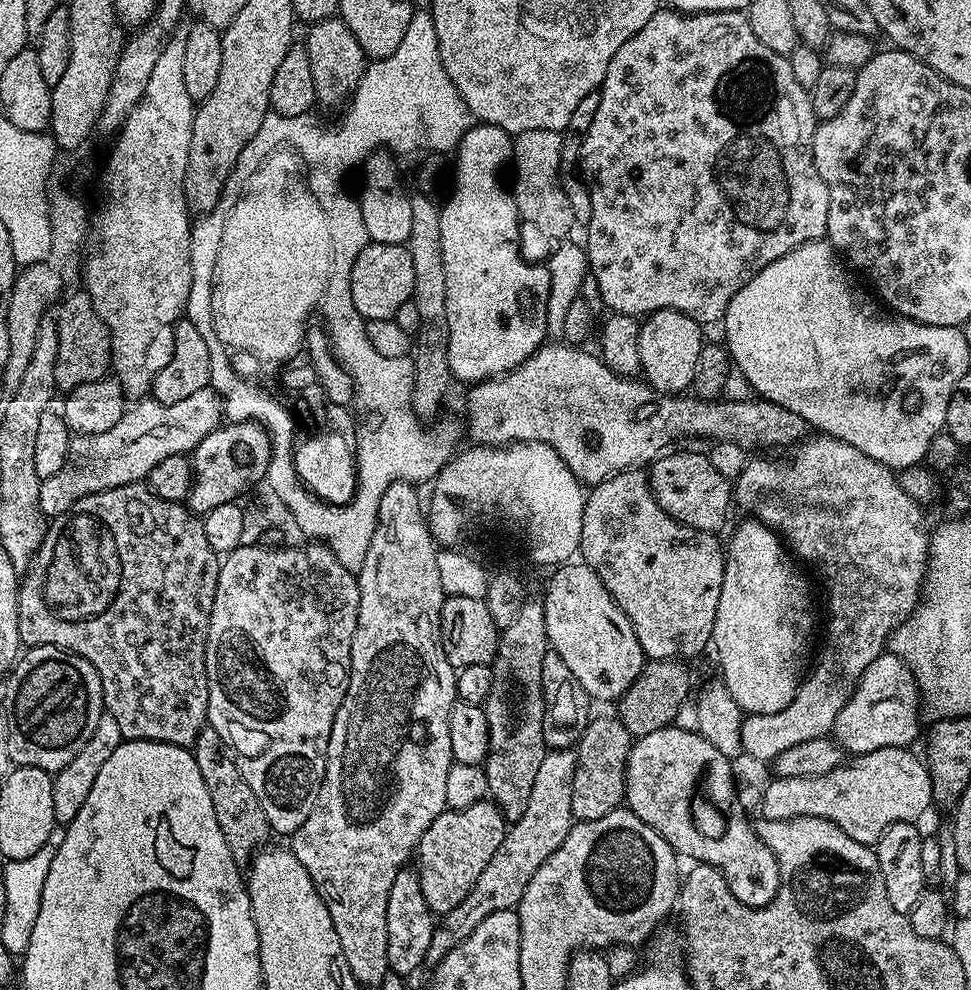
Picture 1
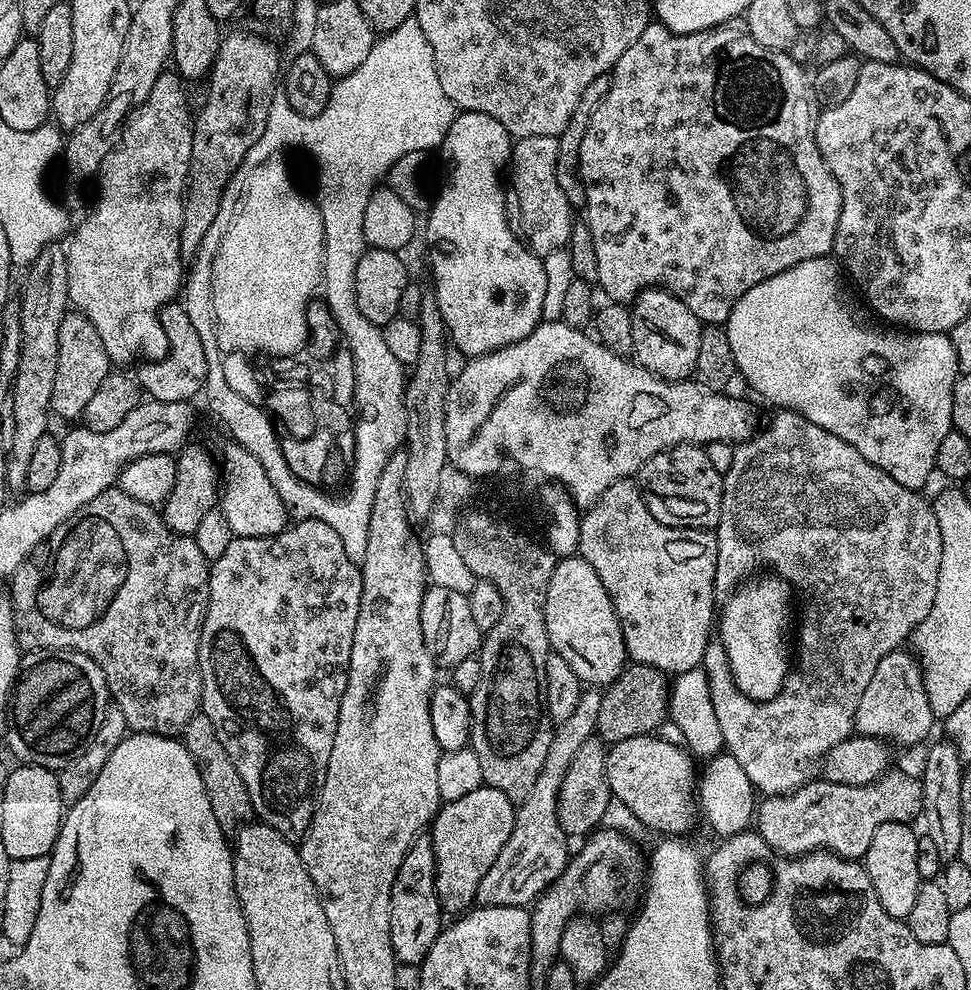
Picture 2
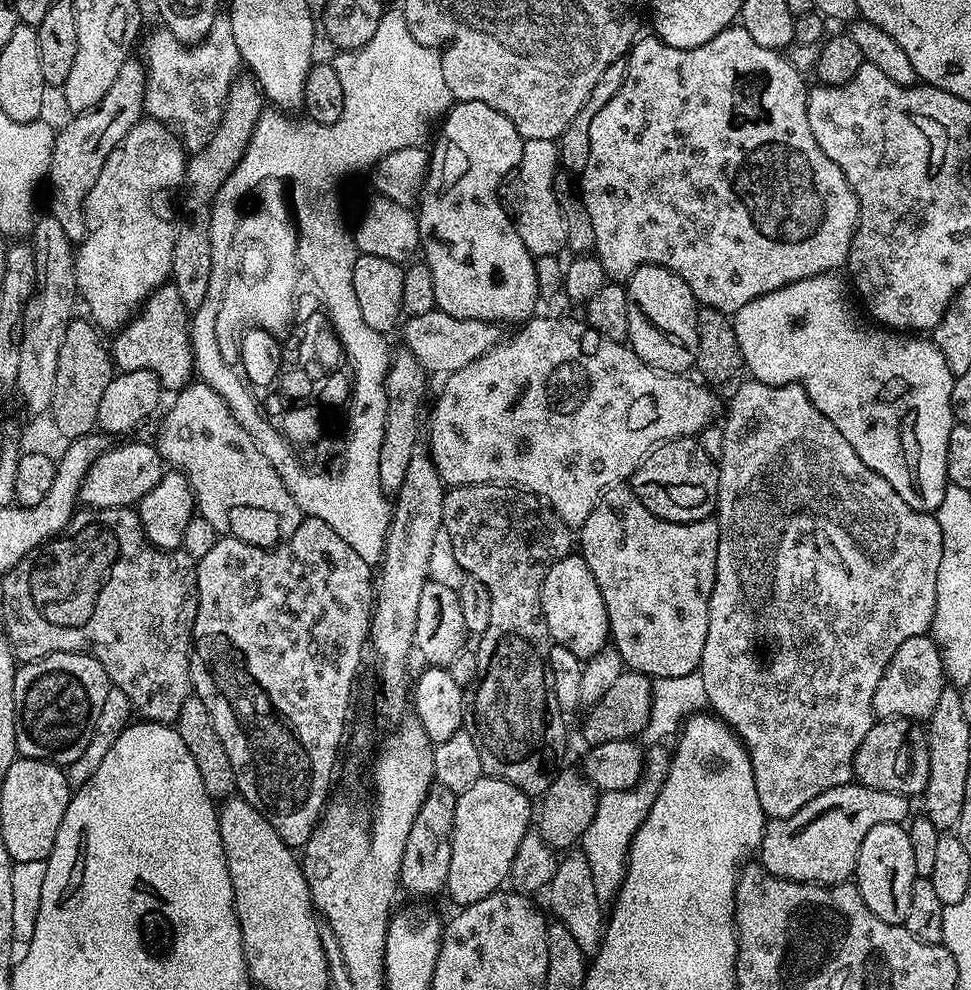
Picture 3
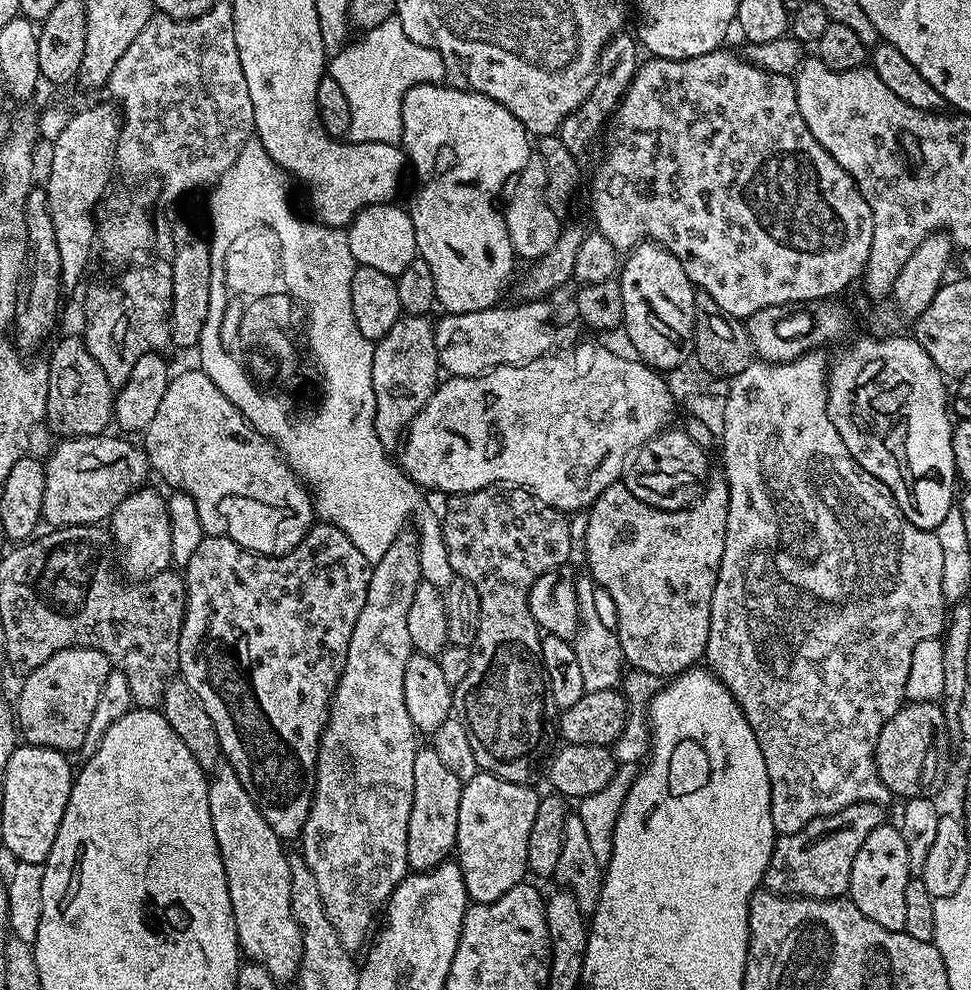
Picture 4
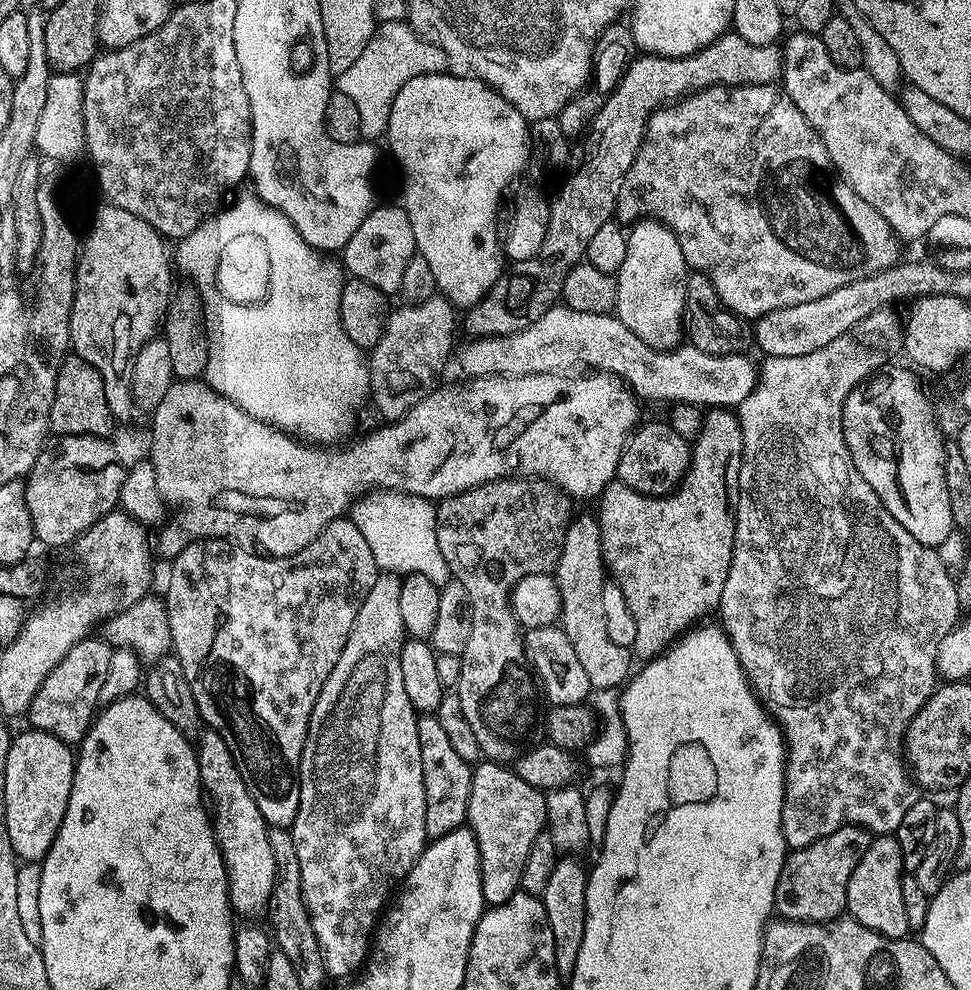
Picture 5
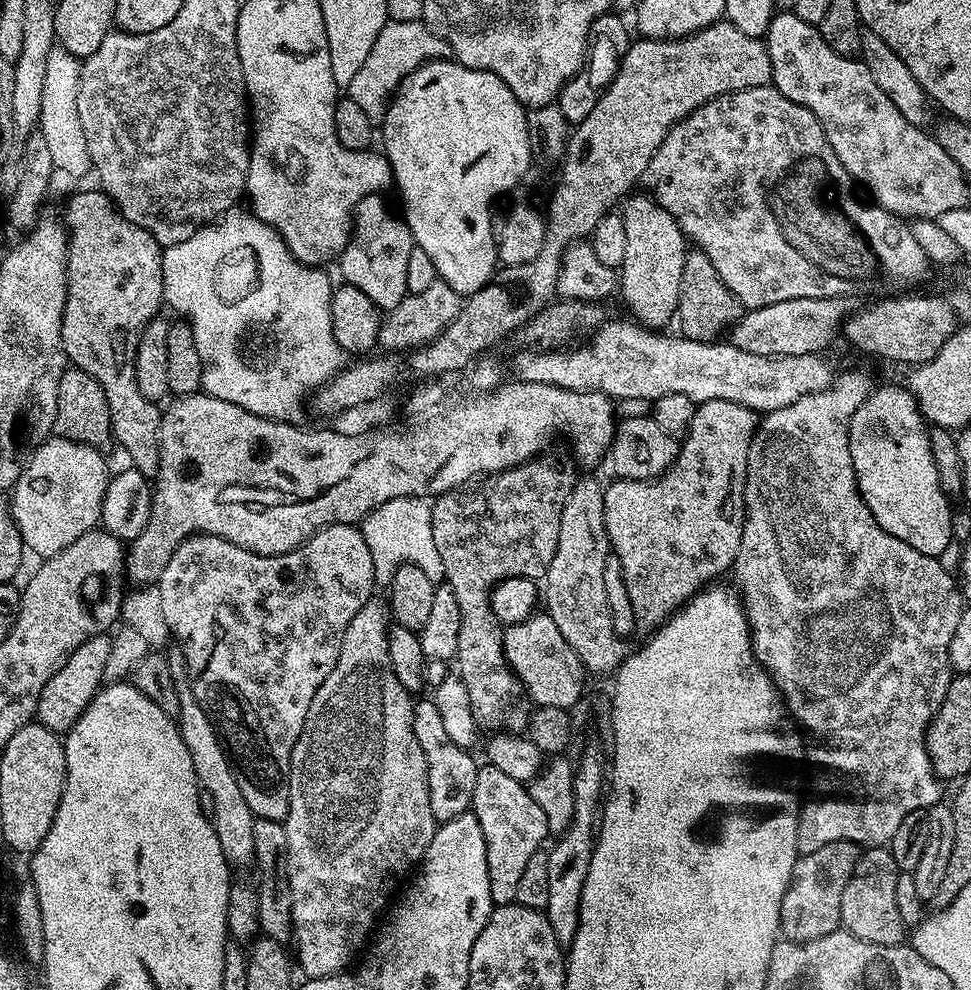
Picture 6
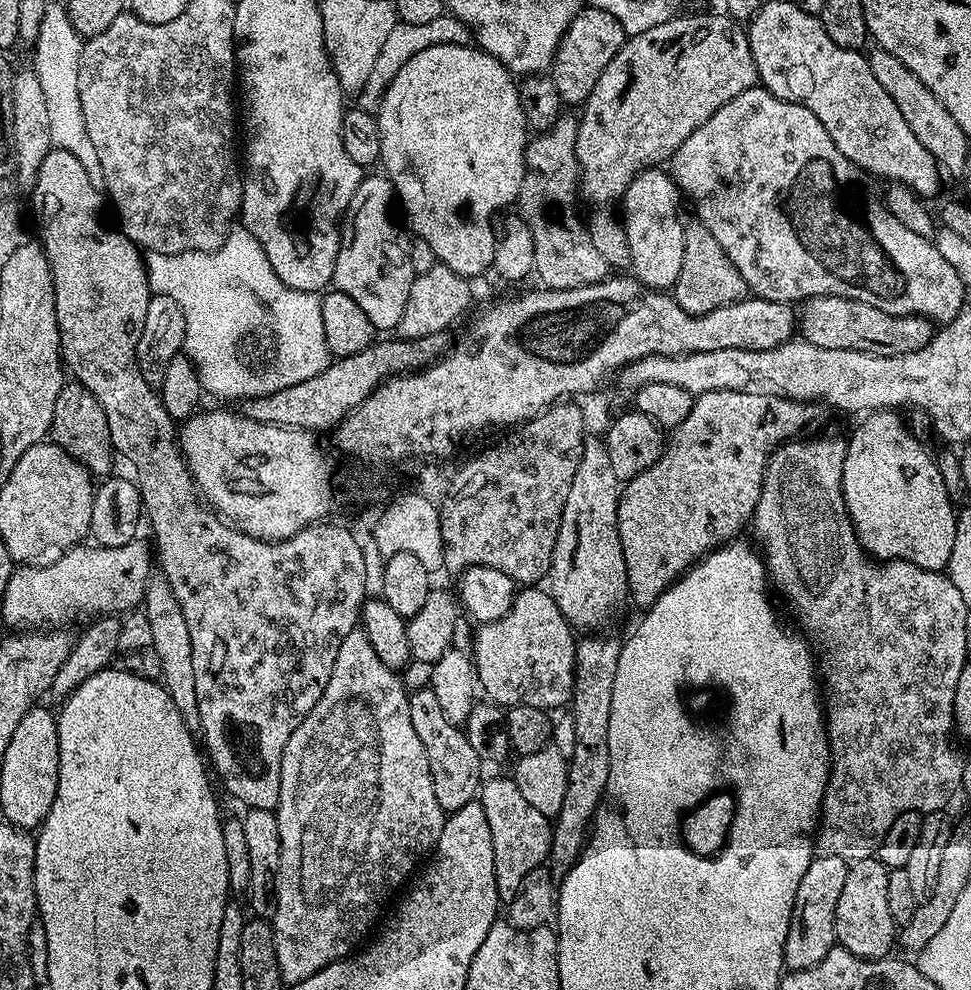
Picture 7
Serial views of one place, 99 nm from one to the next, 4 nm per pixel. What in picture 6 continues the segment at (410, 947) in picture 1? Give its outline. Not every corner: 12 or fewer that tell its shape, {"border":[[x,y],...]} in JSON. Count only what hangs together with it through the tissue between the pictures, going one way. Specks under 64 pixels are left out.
{"border":[[435,699],[412,705],[438,822],[469,811],[478,761],[458,746]]}

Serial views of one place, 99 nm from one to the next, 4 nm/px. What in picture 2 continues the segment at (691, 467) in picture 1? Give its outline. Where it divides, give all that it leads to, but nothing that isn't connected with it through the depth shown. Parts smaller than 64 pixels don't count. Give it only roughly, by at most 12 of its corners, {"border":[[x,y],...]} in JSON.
{"border":[[698,444],[640,467],[640,493],[671,528],[715,529],[724,477]]}

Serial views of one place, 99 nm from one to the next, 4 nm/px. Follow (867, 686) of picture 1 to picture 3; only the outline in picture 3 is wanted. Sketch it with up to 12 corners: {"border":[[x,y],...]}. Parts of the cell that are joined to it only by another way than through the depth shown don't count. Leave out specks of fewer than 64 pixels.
{"border":[[928,634],[906,638],[878,682],[880,718],[927,721],[945,685]]}

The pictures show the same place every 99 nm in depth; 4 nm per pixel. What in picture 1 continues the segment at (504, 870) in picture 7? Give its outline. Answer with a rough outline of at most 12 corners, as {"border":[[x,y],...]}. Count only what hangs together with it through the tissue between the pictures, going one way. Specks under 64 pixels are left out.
{"border":[[491,799],[446,810],[416,845],[432,913],[470,894],[504,815]]}

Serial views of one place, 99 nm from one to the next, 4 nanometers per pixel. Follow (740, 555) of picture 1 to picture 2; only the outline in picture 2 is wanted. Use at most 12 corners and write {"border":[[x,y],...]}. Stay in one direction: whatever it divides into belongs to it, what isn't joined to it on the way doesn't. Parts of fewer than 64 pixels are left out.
{"border":[[752,578],[723,601],[734,682],[776,697],[790,671],[794,592]]}

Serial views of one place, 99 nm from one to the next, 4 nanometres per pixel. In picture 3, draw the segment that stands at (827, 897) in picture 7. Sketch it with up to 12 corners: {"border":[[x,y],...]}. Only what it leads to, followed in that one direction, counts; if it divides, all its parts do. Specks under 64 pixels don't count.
{"border":[[859,782],[765,823],[759,863],[779,880],[851,881],[876,824],[907,796]]}

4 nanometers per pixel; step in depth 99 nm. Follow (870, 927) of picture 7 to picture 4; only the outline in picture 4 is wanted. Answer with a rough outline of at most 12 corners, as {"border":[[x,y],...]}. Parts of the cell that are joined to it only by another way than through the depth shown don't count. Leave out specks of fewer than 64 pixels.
{"border":[[895,823],[866,834],[847,895],[870,922],[903,932],[906,842]]}

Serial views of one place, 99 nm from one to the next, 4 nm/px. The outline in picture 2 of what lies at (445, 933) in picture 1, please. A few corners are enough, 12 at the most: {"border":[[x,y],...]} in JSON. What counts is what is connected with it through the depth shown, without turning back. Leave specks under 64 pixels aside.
{"border":[[581,691],[514,830],[478,882],[479,907],[531,905],[570,859],[558,794],[596,736],[599,691]]}

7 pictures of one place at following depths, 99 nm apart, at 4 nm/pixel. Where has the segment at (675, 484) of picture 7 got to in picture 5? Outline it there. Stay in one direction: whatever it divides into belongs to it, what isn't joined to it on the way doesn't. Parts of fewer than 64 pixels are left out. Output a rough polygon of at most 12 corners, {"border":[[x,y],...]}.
{"border":[[711,409],[679,488],[598,497],[630,648],[661,656],[720,606],[742,430]]}

